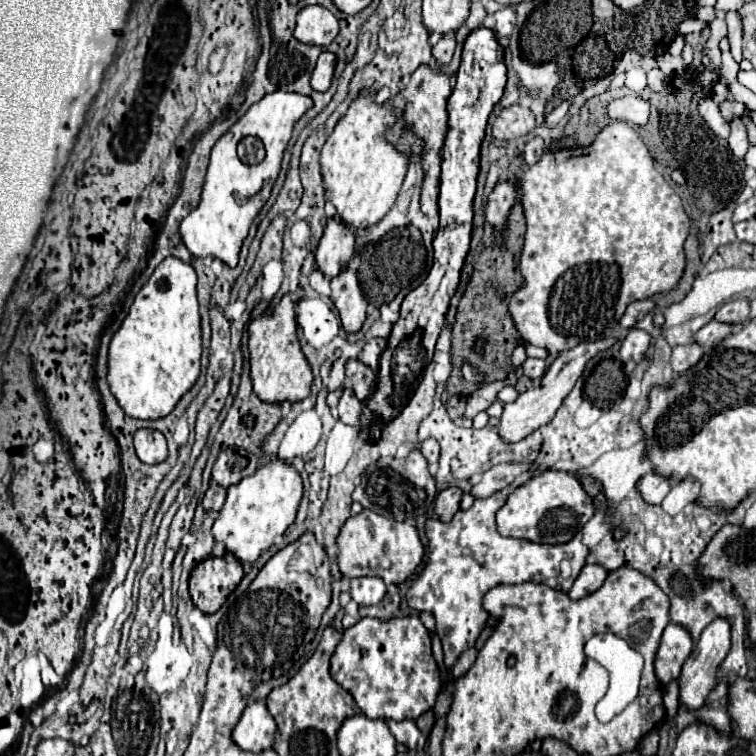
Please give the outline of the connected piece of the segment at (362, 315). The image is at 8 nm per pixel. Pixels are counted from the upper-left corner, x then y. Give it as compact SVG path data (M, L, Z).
M346 267L330 281L330 287L332 287L330 299L334 301L336 309L340 311L342 327L348 333L358 331L366 319L366 305L368 303L366 303L362 289L358 285L356 271Z

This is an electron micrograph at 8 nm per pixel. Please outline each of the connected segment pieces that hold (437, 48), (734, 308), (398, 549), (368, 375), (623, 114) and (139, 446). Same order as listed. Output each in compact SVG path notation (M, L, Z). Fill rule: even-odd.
M450 31L450 35L444 35L434 47L432 47L432 55L436 57L438 63L450 63L452 59L452 53L454 53L454 33Z
M732 299L716 311L716 319L724 323L738 323L738 321L746 321L748 313L750 313L748 299Z
M362 509L362 513L352 515L344 523L336 539L336 545L340 549L338 565L342 575L350 579L380 577L386 585L404 583L416 571L416 567L422 563L424 557L424 545L420 541L418 529L412 523L388 519L370 509Z
M348 359L346 361L346 377L352 383L352 389L354 389L356 397L360 401L366 401L368 395L372 393L372 389L374 389L376 373L370 367L366 367L362 361Z
M622 95L608 103L610 119L624 119L626 123L646 125L650 117L650 103L636 95Z
M138 429L134 433L134 447L136 447L138 459L148 465L162 463L168 457L166 439L160 431L154 431L154 429Z

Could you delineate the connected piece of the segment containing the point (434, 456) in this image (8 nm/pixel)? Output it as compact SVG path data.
M424 439L420 441L420 453L428 459L428 463L436 463L440 457L440 445L436 439Z

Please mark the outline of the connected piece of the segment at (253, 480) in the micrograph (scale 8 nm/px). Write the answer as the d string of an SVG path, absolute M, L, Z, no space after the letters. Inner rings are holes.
M268 459L258 467L258 471L236 485L228 487L228 497L214 521L212 533L228 553L234 553L242 563L258 559L266 551L276 535L282 535L288 525L294 523L296 511L302 499L302 477L300 473L280 459Z

